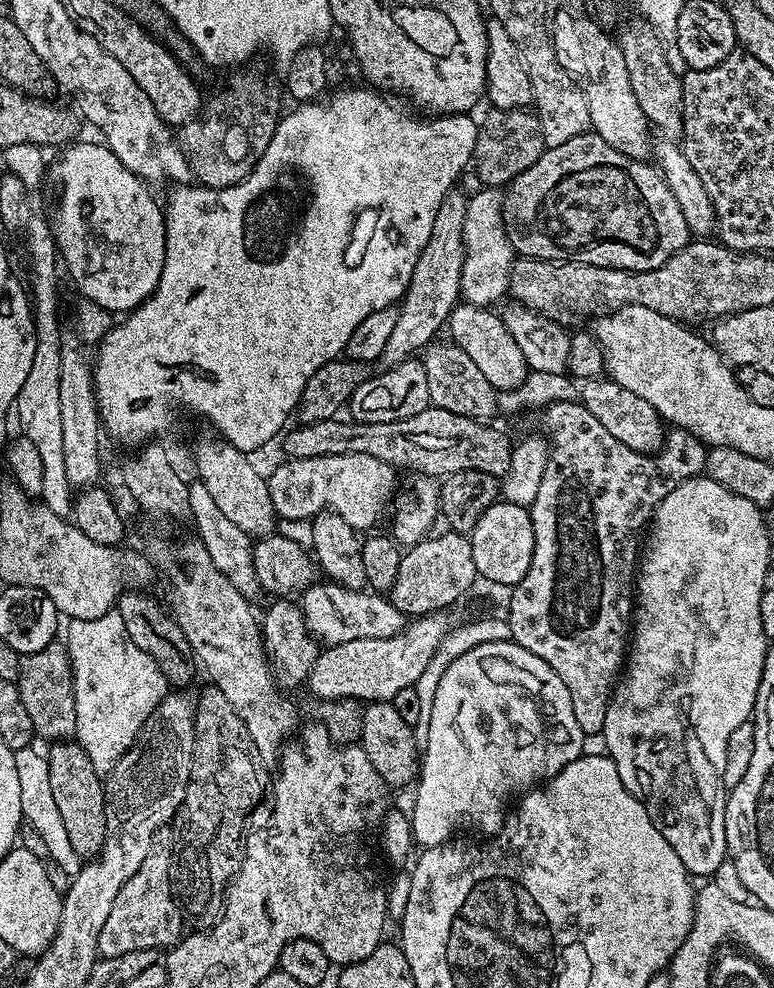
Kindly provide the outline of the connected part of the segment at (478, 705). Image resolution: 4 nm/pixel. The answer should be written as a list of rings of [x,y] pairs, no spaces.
[[[493,638],[482,646],[474,646],[474,650],[466,650],[466,654],[462,654],[462,658],[454,658],[454,662],[450,662],[450,666],[446,666],[446,674],[442,674],[442,678],[438,682],[438,690],[434,690],[434,706],[426,713],[427,724],[428,737],[425,740],[423,737],[422,740],[422,763],[420,775],[415,783],[417,802],[410,813],[412,839],[421,849],[444,844],[457,834],[483,834],[488,838],[495,836],[504,828],[504,821],[513,801],[523,796],[531,788],[555,778],[562,769],[570,766],[570,762],[574,762],[586,752],[586,748],[584,748],[586,737],[578,726],[578,721],[574,719],[574,706],[570,702],[570,690],[566,690],[562,678],[558,678],[558,674],[554,674],[554,670],[550,670],[550,666],[546,666],[546,662],[542,662],[542,658],[538,658],[538,654],[530,654],[530,650],[518,646],[512,639]]]

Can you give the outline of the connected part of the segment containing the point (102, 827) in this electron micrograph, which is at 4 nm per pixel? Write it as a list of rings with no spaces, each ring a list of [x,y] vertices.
[[[75,739],[58,740],[47,749],[48,769],[50,770],[50,790],[54,793],[54,803],[58,806],[58,814],[66,825],[66,838],[70,838],[70,846],[82,858],[95,858],[100,853],[106,832],[106,810],[104,809],[104,781],[94,770],[94,762],[82,750]]]

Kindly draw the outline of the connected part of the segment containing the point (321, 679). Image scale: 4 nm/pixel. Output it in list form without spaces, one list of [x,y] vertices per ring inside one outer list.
[[[432,612],[428,616],[409,619],[404,629],[388,638],[354,638],[354,642],[342,642],[325,647],[312,667],[307,669],[308,684],[320,695],[321,701],[349,700],[357,702],[391,702],[398,690],[416,685],[422,678],[422,670],[434,658],[434,650],[446,638],[450,623],[445,613]]]

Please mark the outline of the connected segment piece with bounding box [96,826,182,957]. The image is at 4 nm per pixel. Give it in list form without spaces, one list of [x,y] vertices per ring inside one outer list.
[[[165,826],[150,838],[150,850],[142,866],[118,890],[118,898],[110,906],[106,924],[98,934],[97,953],[101,957],[130,954],[130,950],[167,949],[181,939],[182,913],[176,897],[172,895],[170,866],[172,865],[172,830]]]

